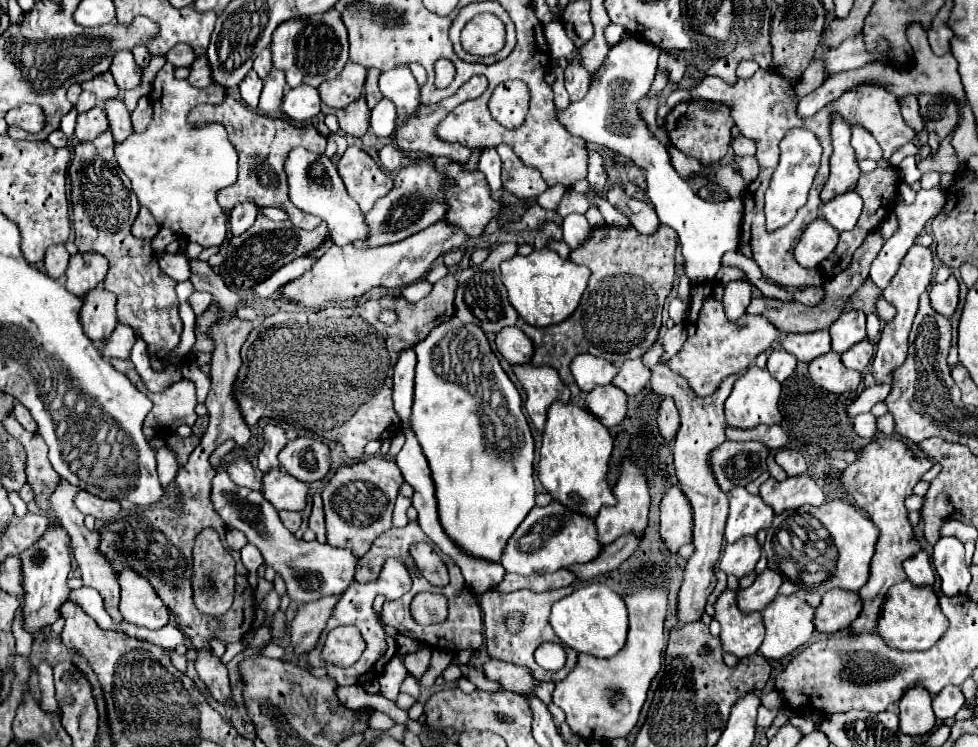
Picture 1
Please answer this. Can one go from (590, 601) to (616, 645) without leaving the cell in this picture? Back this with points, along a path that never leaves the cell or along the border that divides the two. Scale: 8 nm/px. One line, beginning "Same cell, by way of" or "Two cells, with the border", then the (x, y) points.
Same cell, by way of (614, 646)

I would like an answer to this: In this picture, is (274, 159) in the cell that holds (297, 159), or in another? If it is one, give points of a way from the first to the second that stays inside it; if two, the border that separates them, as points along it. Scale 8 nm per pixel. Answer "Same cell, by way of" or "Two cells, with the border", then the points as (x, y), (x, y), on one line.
Two cells, with the border (308, 213), (294, 206), (290, 200), (285, 163), (288, 159), (288, 154), (298, 147), (307, 148), (316, 154), (324, 154)

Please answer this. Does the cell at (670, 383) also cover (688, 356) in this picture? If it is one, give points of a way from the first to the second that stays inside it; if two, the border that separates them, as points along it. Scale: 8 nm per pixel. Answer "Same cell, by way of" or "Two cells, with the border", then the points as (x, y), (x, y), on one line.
Two cells, with the border (667, 363), (668, 368), (671, 368), (672, 372), (679, 374), (688, 381), (690, 388), (696, 396), (710, 396)

